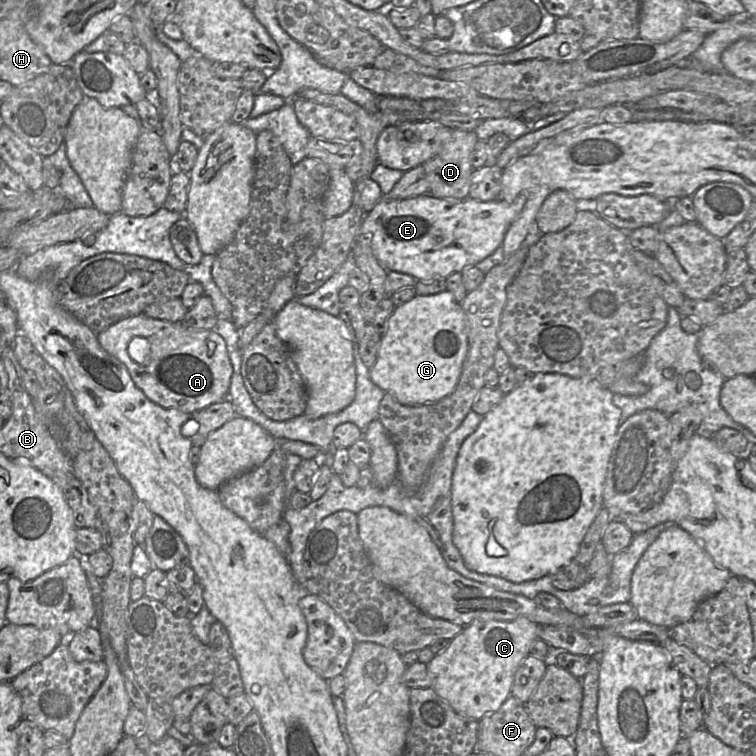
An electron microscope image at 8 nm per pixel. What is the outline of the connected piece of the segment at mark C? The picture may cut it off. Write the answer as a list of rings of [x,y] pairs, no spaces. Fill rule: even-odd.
[[[524,616],[511,621],[474,620],[449,643],[440,654],[434,655],[427,663],[427,671],[432,680],[432,689],[461,716],[479,721],[484,716],[497,711],[511,695],[511,687],[520,663],[529,655],[529,647],[538,639],[539,625]]]

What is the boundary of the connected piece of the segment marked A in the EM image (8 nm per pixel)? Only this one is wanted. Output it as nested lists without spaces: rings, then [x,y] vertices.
[[[144,314],[120,320],[97,334],[101,347],[127,368],[134,384],[155,404],[175,408],[191,414],[223,401],[229,392],[233,367],[226,342],[214,330],[191,330],[181,322],[169,322],[147,317]]]

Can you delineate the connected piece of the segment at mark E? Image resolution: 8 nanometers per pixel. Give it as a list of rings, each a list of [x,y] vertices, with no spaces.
[[[424,194],[403,200],[384,196],[365,215],[360,233],[369,237],[375,257],[386,270],[409,274],[417,281],[446,279],[453,273],[461,273],[467,267],[476,266],[500,247],[506,231],[522,211],[525,202],[524,195],[519,195],[512,203],[500,199],[482,202],[469,196],[464,199],[440,199]]]

